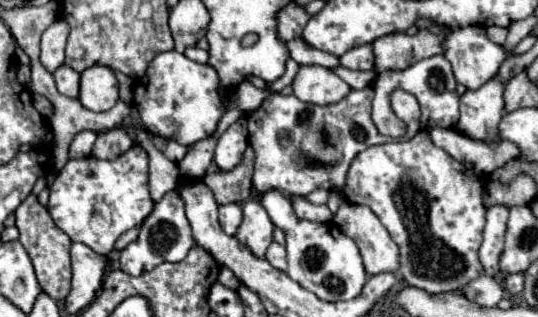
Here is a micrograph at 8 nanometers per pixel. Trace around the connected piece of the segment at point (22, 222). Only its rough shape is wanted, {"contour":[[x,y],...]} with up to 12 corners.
{"contour":[[34,193],[16,209],[18,241],[54,301],[70,293],[70,237]]}

